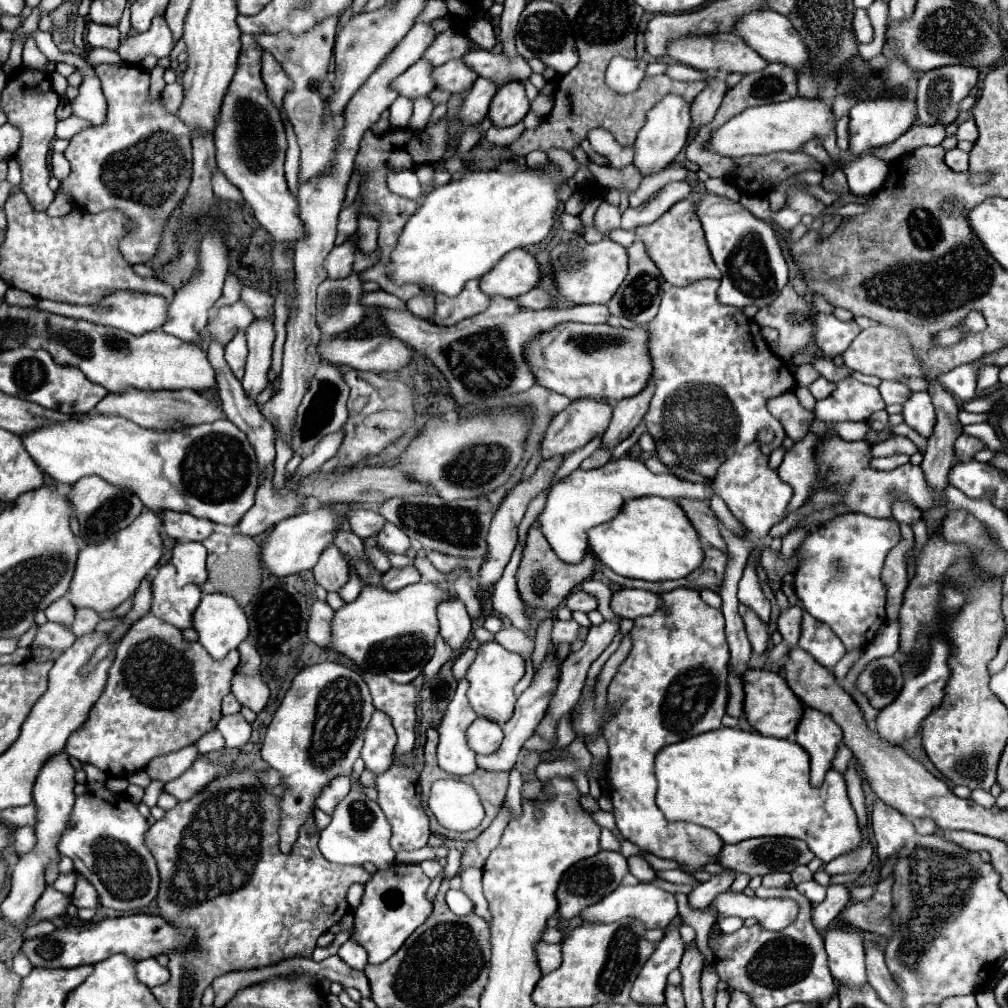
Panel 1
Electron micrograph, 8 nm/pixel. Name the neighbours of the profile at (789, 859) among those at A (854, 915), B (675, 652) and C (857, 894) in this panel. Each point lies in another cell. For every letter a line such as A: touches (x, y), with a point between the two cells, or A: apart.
A: apart
B: touches (719, 852)
C: apart

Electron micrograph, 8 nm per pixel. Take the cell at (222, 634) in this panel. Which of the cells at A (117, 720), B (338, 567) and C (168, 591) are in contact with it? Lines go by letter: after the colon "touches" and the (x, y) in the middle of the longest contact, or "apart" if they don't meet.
A: touches (211, 655)
B: apart
C: touches (194, 611)

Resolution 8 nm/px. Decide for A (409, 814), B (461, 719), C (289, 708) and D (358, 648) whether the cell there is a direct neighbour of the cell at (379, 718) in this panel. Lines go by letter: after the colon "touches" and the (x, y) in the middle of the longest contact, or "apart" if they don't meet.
A: touches (386, 769)
B: apart
C: touches (365, 732)
D: apart

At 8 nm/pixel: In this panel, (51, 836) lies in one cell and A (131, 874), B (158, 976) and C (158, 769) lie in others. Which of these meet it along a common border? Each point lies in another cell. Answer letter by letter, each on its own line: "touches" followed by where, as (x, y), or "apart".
A: touches (65, 826)
B: apart
C: apart

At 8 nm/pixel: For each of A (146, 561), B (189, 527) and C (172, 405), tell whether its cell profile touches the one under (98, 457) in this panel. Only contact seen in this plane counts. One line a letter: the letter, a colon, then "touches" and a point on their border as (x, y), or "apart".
A: touches (151, 509)
B: touches (191, 515)
C: touches (153, 428)

